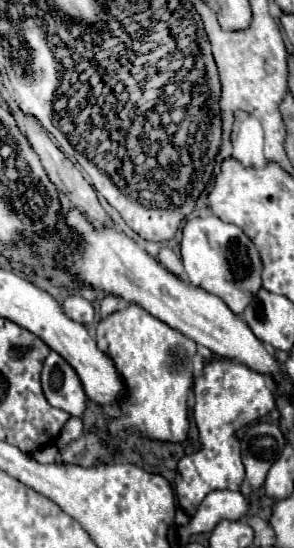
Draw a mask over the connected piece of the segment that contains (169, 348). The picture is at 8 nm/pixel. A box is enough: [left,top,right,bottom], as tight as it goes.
[58,304,196,468]

